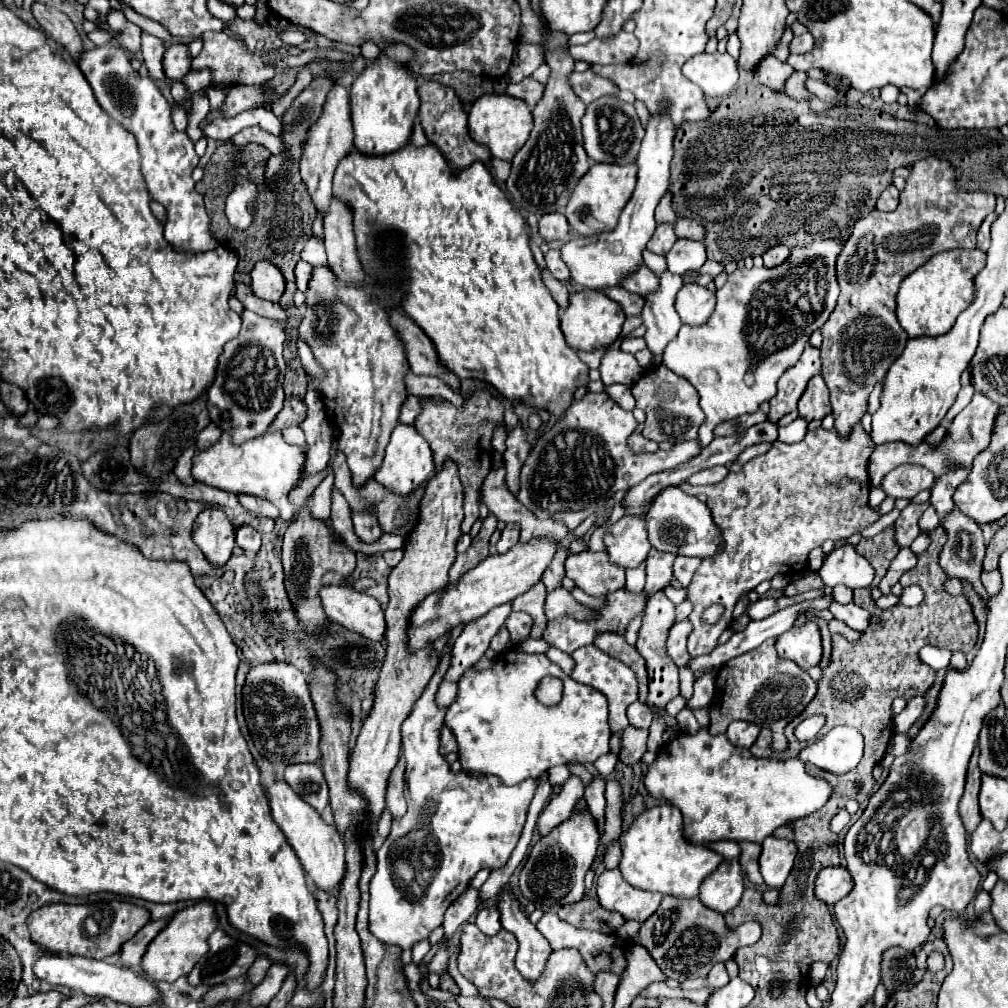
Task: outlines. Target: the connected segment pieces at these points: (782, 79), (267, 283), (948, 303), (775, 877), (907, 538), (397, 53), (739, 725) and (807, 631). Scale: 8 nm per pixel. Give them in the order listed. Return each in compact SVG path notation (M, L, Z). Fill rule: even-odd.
M767 56L767 60L759 64L757 80L775 92L781 92L791 74L793 74L793 68L789 68L789 64L779 62L775 56Z
M259 262L251 270L251 288L257 298L277 302L285 290L285 280L275 264Z
M951 250L935 254L919 270L911 272L897 292L897 318L909 338L941 336L951 330L955 318L973 300L973 278L985 266L985 252L981 250Z
M773 836L763 840L763 850L761 850L761 874L765 878L765 884L771 888L781 888L793 868L797 848L793 842L787 840L777 840Z
M909 502L909 506L905 506L901 510L901 516L895 522L895 536L897 536L897 544L899 546L911 544L919 536L921 530L917 526L917 520L925 512L925 508L929 508L929 502L925 502L925 504Z
M403 44L387 46L381 52L379 62L369 64L353 82L349 100L351 100L351 122L355 132L355 148L365 156L387 156L411 142L413 124L419 110L419 96L415 80L407 74L407 60L411 48Z
M731 722L727 728L727 738L731 740L731 744L741 748L751 748L757 736L759 736L759 726L751 722Z
M807 622L805 626L793 626L777 638L777 652L781 658L789 658L803 670L819 666L823 656L823 644L819 626Z

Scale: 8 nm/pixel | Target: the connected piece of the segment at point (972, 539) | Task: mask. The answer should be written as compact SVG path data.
M957 508L951 516L945 516L943 526L947 530L947 544L941 552L941 566L949 574L949 578L959 578L963 582L971 582L975 590L987 602L987 592L979 580L985 556L985 544L979 524L969 516L963 516Z

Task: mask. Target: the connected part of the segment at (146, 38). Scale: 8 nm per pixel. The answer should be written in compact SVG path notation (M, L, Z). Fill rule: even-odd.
M145 31L142 32L141 49L145 68L147 68L147 72L149 72L149 76L151 76L153 80L165 84L167 78L165 78L165 72L163 72L163 68L161 68L161 58L163 58L165 48L163 48L163 44L161 44L159 38L155 38L155 36Z

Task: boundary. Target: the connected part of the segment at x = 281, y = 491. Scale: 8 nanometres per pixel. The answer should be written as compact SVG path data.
M277 432L265 434L263 438L259 436L241 446L233 446L231 438L223 434L219 442L213 444L209 450L197 452L193 456L191 476L197 482L203 482L207 486L221 488L233 494L251 494L257 498L265 498L273 506L277 506L279 518L289 522L297 512L295 504L289 500L289 494L301 484L303 466L305 466L305 450L299 446L287 444Z

